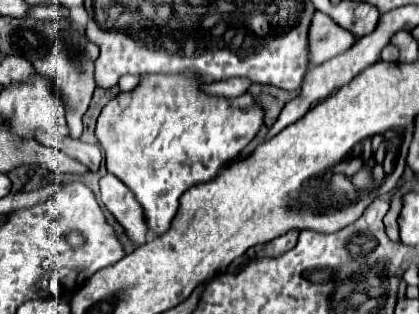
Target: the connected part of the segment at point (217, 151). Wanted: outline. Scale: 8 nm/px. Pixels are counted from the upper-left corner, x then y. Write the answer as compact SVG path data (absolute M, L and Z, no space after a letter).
M148 74L132 92L120 92L112 98L98 116L96 136L104 146L106 168L120 178L134 194L144 210L144 222L156 236L170 228L178 210L178 198L192 186L214 180L224 166L228 166L242 148L256 136L262 124L262 110L254 104L254 98L242 94L238 98L210 98L198 90L202 82L192 76L164 76Z

